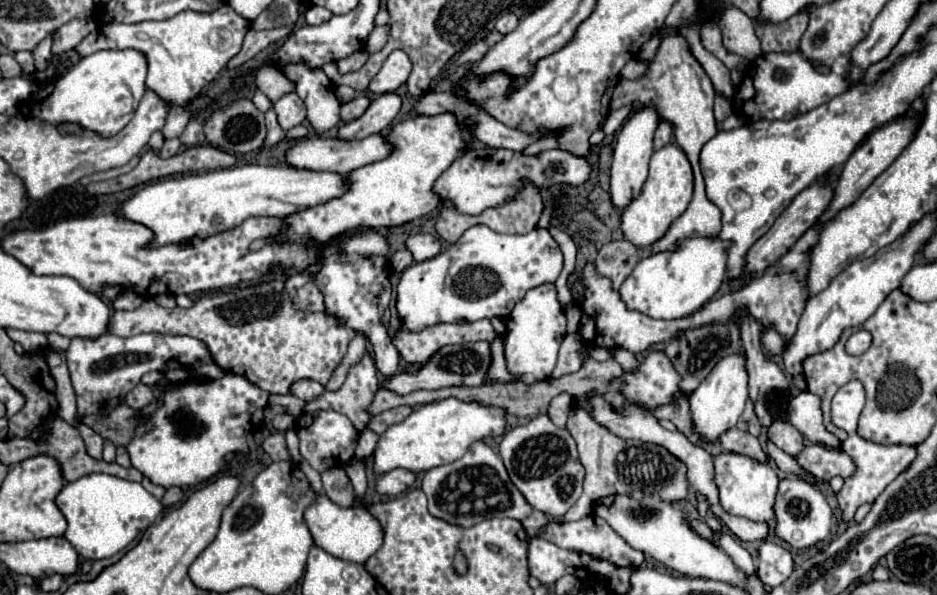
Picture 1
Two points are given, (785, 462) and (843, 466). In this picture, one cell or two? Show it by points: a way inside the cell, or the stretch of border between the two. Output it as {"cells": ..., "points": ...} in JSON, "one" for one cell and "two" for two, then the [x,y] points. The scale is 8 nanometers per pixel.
{"cells":"two","points":[[794,456],[795,461],[797,461],[798,463],[798,466],[802,467],[802,470],[805,470],[807,473],[810,473],[814,477],[815,482]]}

